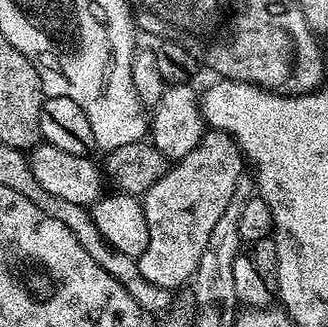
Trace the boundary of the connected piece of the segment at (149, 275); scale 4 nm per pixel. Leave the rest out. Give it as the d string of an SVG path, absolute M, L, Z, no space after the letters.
M209 128L187 156L174 161L166 174L152 184L143 195L146 203L181 202L181 210L161 210L149 218L147 248L143 248L136 258L143 280L173 292L176 286L184 282L186 285L192 279L211 230L218 223L231 194L235 192L238 178L243 174L241 166L243 155L233 135Z

